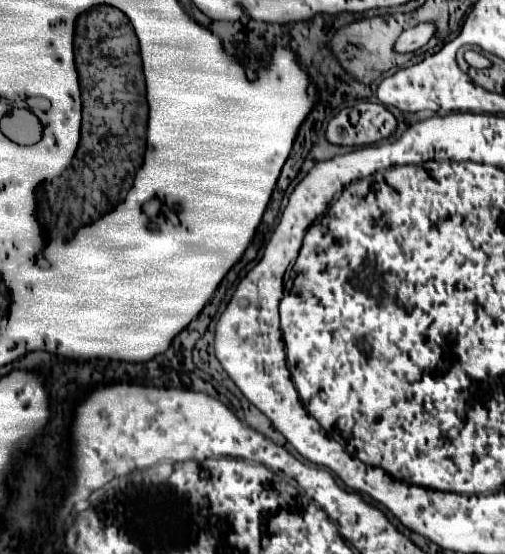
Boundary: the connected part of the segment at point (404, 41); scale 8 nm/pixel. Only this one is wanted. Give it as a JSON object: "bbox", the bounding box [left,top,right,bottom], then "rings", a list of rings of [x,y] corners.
{"bbox":[393,23,435,53],"rings":[[[431,23],[411,27],[399,35],[397,43],[393,45],[393,51],[395,53],[413,53],[413,51],[421,49],[433,37],[433,33],[435,33],[435,29]]]}

